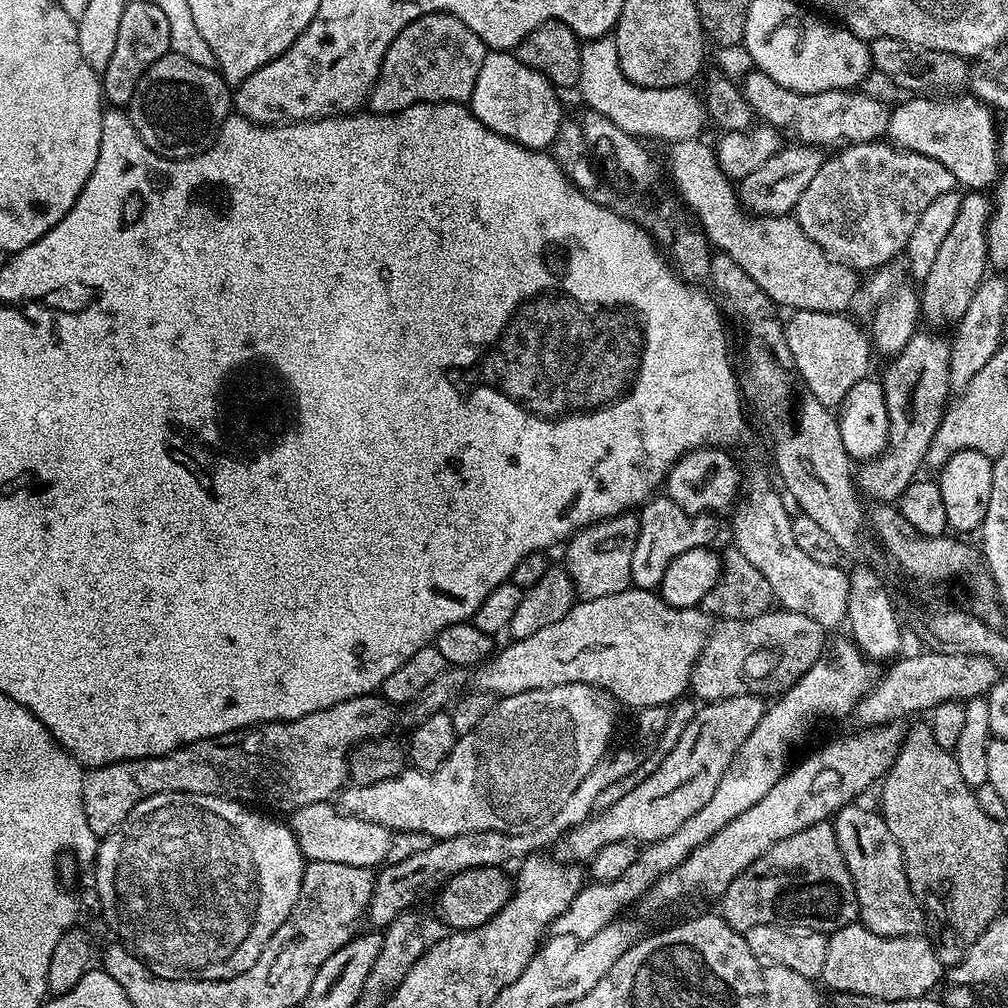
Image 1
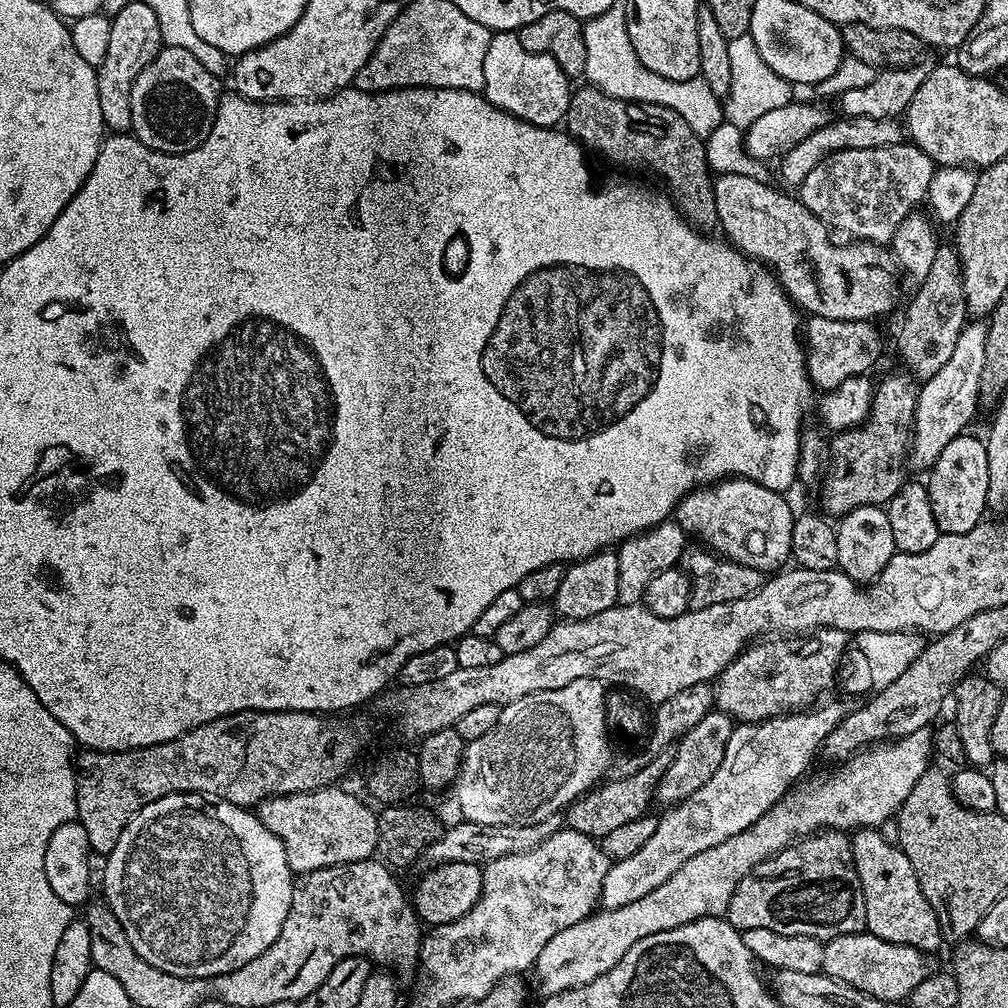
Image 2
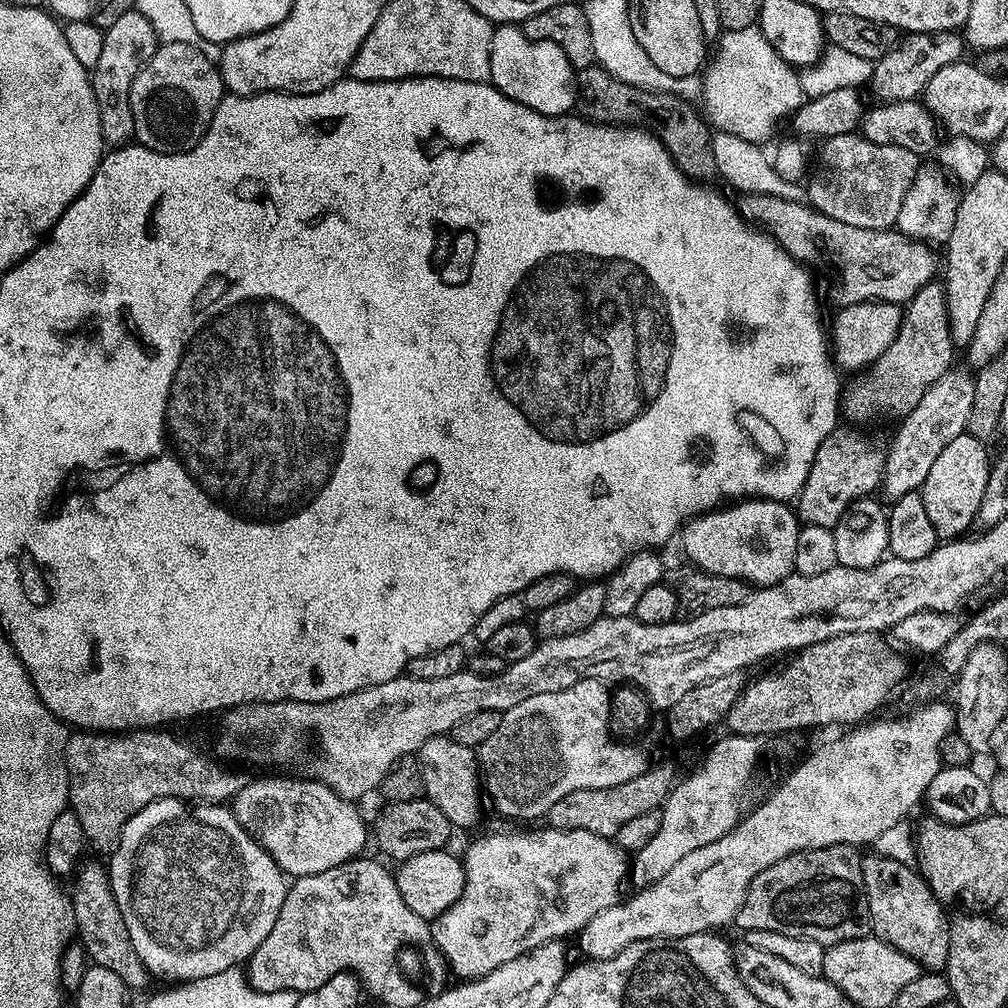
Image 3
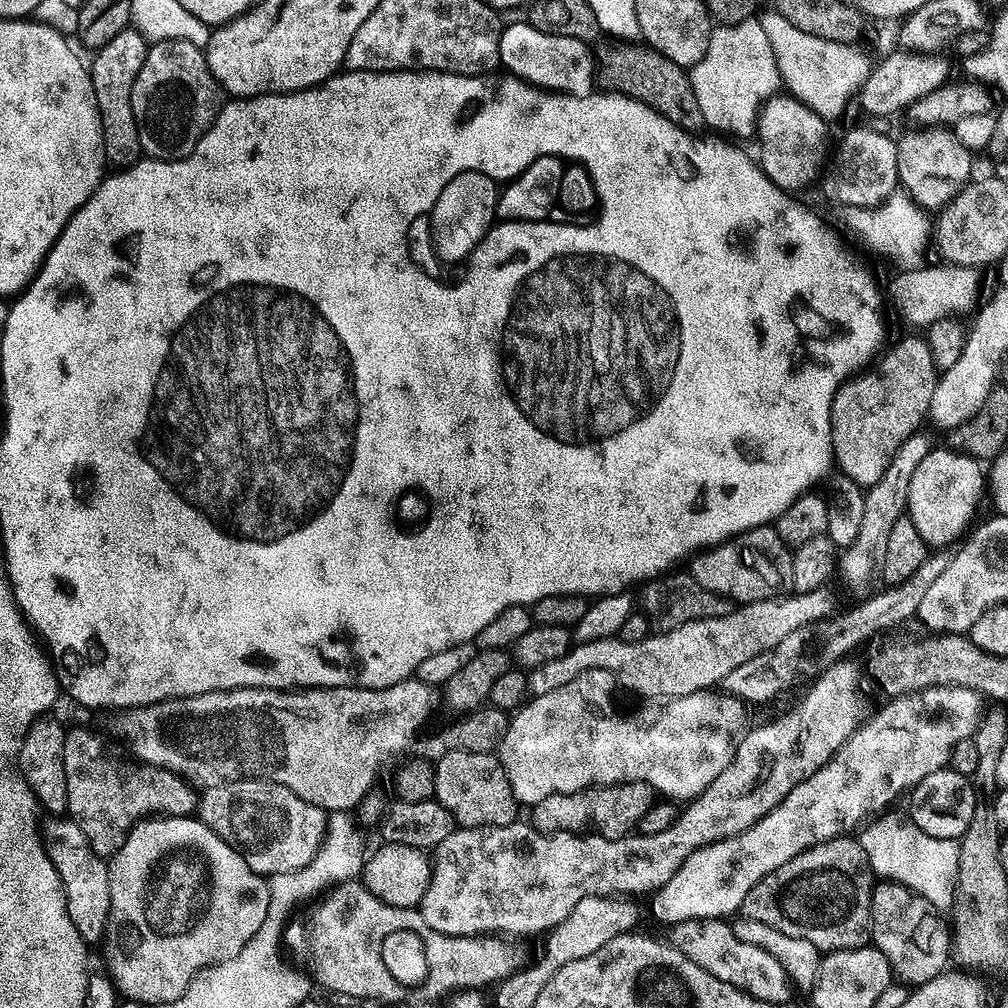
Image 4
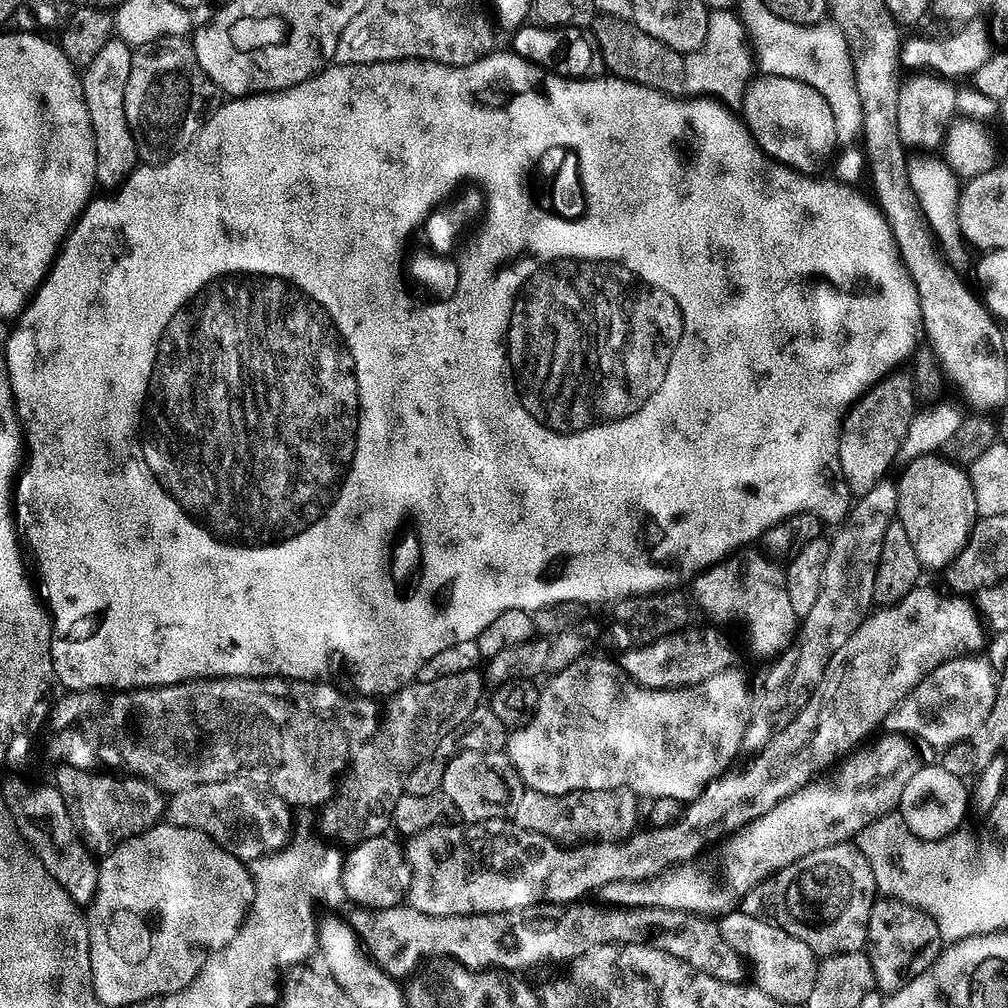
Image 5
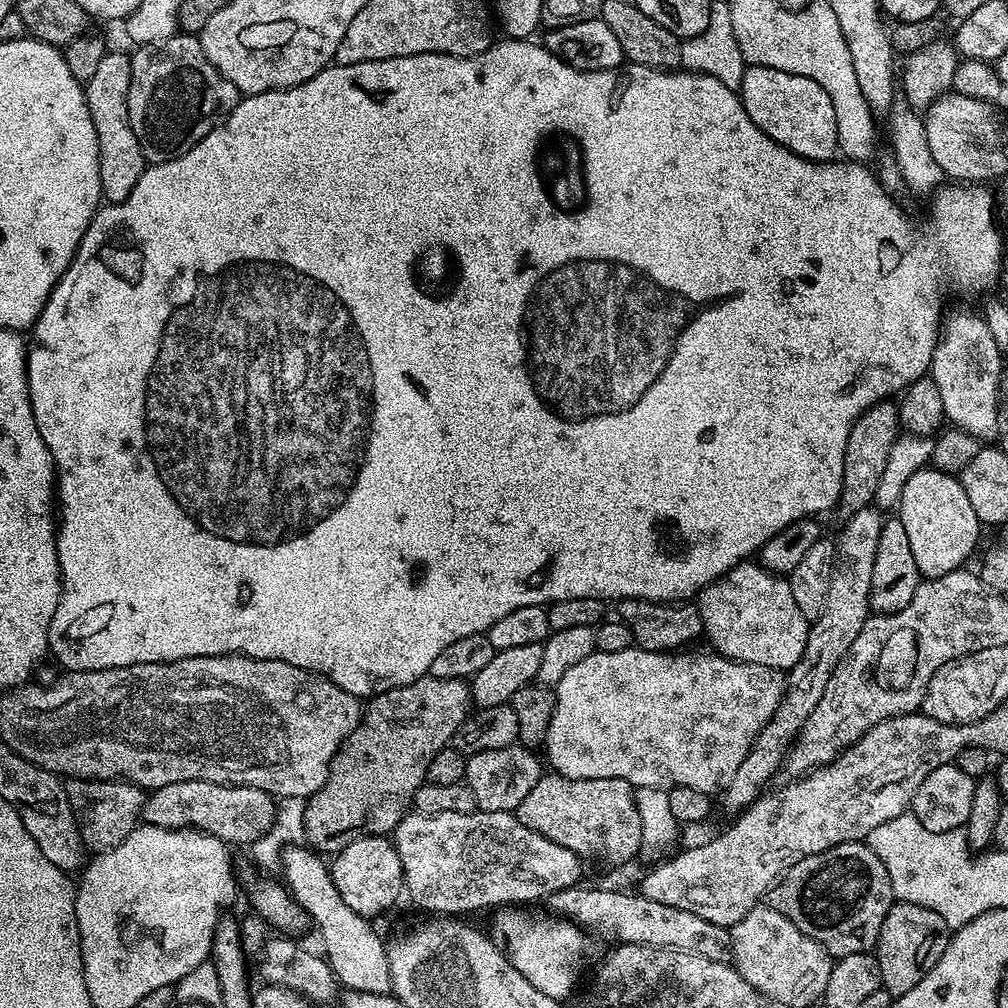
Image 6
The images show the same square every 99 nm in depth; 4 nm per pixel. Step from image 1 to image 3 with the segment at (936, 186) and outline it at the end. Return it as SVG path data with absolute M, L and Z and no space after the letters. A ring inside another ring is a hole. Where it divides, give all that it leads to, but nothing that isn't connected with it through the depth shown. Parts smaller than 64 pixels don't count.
M847 132L827 137L820 148L820 161L816 164L816 173L811 173L806 187L807 203L817 212L826 214L838 222L846 222L846 226L862 226L863 228L891 229L896 223L898 212L906 197L913 177L918 169L918 156L900 146L875 145L861 134Z

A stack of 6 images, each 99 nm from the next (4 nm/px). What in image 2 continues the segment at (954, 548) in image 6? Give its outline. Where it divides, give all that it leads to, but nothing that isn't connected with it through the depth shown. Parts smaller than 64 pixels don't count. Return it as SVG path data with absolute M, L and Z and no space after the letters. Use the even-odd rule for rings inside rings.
M962 434L949 442L927 473L930 510L934 510L934 522L938 522L943 534L966 534L986 516L990 482L990 474L986 474L986 443L981 437L979 440L968 435Z

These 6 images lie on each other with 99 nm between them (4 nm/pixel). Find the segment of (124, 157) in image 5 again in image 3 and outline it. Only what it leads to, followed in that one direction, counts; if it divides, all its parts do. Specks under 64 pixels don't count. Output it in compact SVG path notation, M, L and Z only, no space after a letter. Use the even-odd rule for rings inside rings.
M135 10L122 14L114 26L103 29L103 34L102 54L90 68L92 89L98 102L98 118L102 122L105 145L123 146L136 135L134 110L130 110L130 86L134 86L134 78L138 78L142 66L146 66L156 53L158 41L154 26L150 26L150 21Z

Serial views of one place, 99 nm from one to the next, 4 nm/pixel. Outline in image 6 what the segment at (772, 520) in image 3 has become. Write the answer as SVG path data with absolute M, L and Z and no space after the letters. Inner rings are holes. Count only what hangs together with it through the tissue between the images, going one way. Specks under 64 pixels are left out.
M758 562L735 564L698 596L704 636L727 660L787 670L796 665L806 650L810 621L798 610L794 590L787 579L767 572Z

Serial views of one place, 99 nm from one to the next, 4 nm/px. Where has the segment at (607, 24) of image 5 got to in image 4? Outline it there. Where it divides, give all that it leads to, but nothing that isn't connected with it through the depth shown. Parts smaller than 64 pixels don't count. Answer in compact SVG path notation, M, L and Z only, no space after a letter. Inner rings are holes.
M618 42L597 43L594 48L594 80L605 93L629 96L666 117L681 133L700 134L706 125L691 88L689 73L647 46L631 46Z

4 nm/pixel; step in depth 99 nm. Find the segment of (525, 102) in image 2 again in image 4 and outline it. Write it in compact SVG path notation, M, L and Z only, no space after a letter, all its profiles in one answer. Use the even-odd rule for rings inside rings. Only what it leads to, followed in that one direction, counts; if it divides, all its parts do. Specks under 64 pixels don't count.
M527 22L512 24L500 34L500 62L505 73L548 94L591 96L594 92L594 56L589 45L576 38L542 34Z

